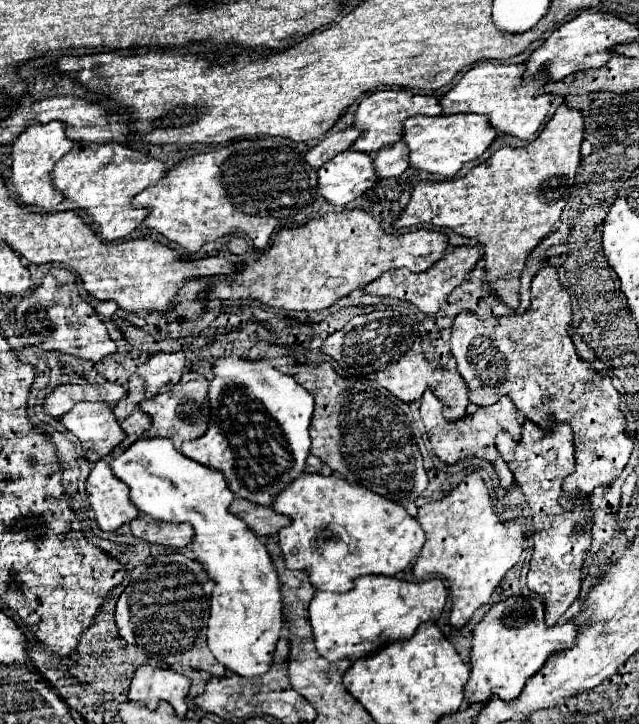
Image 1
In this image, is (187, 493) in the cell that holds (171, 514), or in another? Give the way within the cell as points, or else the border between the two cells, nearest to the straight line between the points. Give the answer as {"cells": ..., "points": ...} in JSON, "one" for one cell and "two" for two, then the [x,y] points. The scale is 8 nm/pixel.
{"cells":"one","points":[[166,508],[186,500]]}

